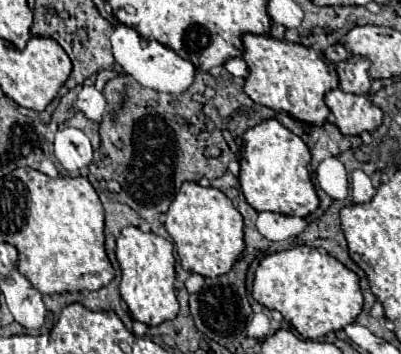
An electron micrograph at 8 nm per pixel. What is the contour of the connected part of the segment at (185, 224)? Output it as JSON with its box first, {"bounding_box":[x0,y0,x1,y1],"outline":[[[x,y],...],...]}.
{"bounding_box":[165,183,245,277],"outline":[[[183,183],[165,217],[165,229],[177,247],[181,267],[189,273],[199,273],[203,277],[219,277],[233,267],[233,263],[245,249],[243,217],[231,205],[231,201],[215,187]]]}

